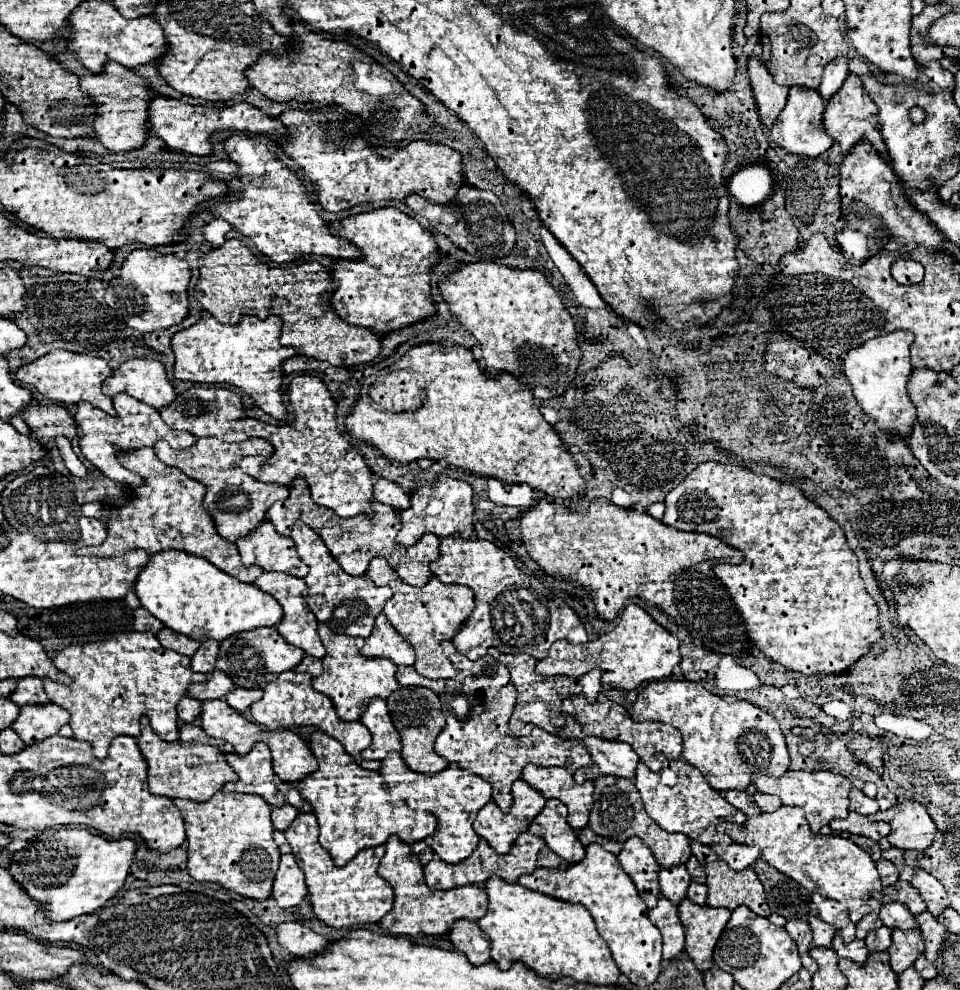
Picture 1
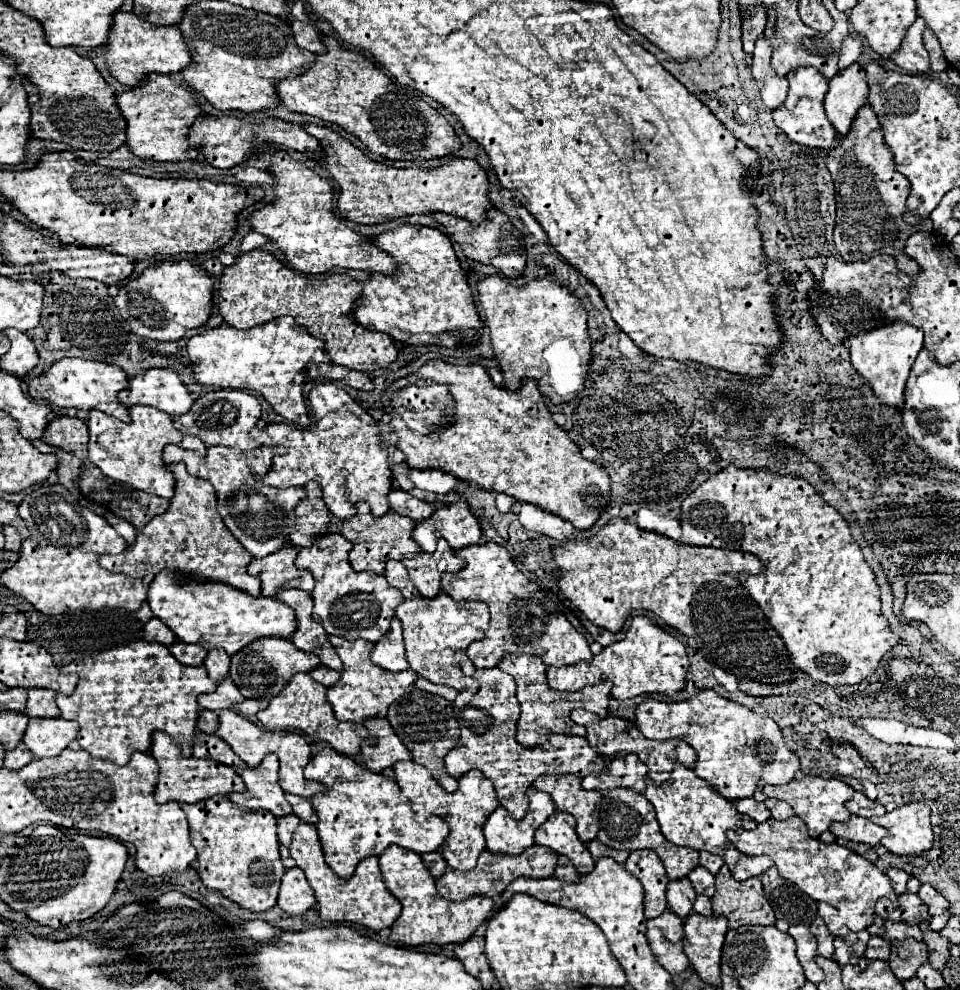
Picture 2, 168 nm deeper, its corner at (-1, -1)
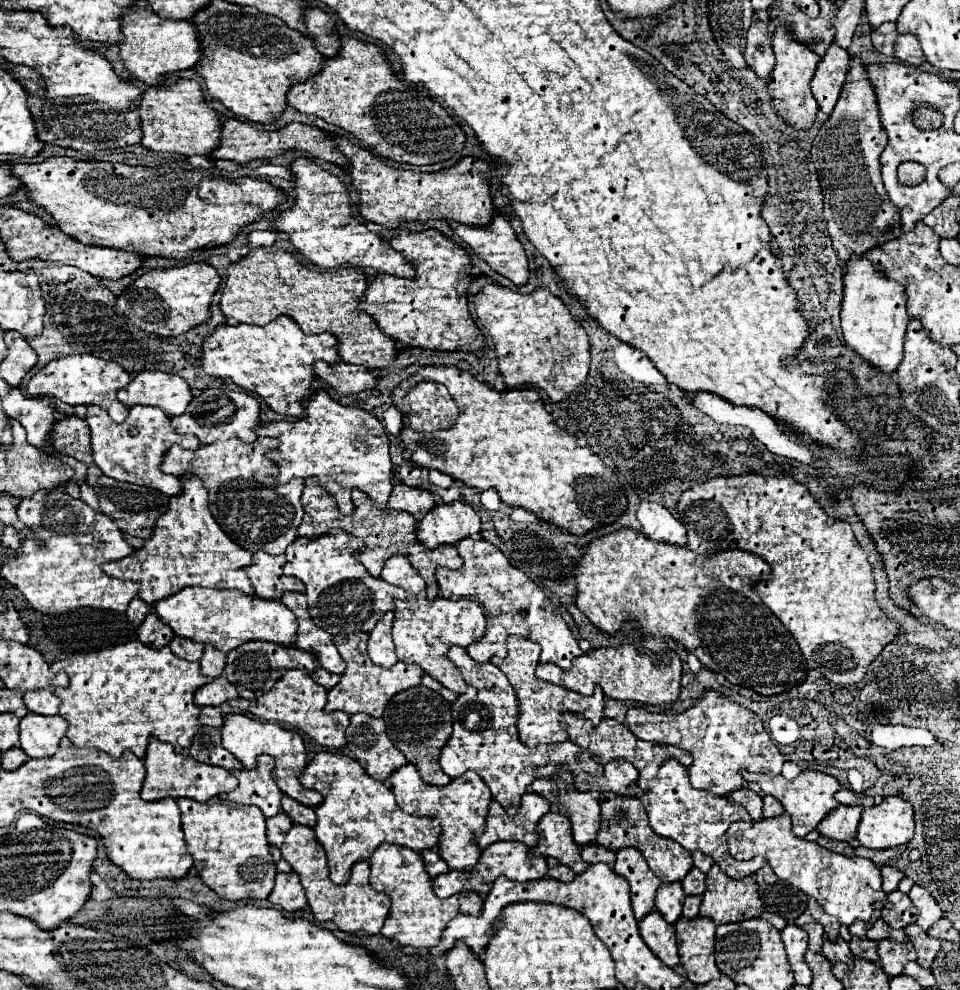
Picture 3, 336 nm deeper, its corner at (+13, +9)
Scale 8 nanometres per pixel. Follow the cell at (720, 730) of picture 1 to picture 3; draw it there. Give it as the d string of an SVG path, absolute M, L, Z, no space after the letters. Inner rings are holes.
M708 691L688 711L680 713L680 719L666 713L648 713L640 707L628 709L626 725L642 741L654 741L658 745L676 745L694 757L690 771L690 783L694 789L712 791L726 797L730 791L742 789L740 771L778 775L784 765L784 755L772 743L760 717L746 707L734 703L730 697L722 697L716 691Z

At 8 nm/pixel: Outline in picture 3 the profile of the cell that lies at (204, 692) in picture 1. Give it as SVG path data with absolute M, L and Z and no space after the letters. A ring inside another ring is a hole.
M220 675L218 679L214 679L212 683L202 687L202 691L198 691L194 695L194 701L196 701L196 705L206 707L206 705L222 705L236 697L238 697L238 691L232 687L232 683L224 675Z

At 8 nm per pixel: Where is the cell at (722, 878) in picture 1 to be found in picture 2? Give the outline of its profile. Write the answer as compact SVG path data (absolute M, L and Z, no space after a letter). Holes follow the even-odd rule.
M724 865L716 873L716 893L712 897L712 911L728 919L730 929L740 925L774 925L776 917L764 897L758 877L736 881Z

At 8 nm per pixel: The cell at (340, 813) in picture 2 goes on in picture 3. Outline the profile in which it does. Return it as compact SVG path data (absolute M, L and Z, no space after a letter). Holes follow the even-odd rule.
M322 751L318 753L300 775L304 787L316 789L322 793L324 803L316 807L318 823L314 827L318 841L326 849L330 879L336 885L350 879L352 865L358 861L370 859L370 855L382 845L400 845L412 851L434 849L438 845L440 823L430 817L406 815L394 799L394 793L380 781L366 775L356 759L350 759L340 753Z

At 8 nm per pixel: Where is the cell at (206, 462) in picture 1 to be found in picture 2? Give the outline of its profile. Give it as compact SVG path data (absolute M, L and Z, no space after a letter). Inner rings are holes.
M176 445L164 447L164 463L186 463L186 469L190 475L208 479L218 497L218 513L224 519L224 525L228 531L252 553L252 557L260 559L268 553L274 553L284 539L294 531L294 507L304 499L302 487L290 487L290 489L274 489L268 485L262 485L254 479L256 473L266 473L272 465L272 457L276 455L276 447L258 447L252 451L240 451L234 447L208 447L206 455L198 455L196 451L184 451Z

